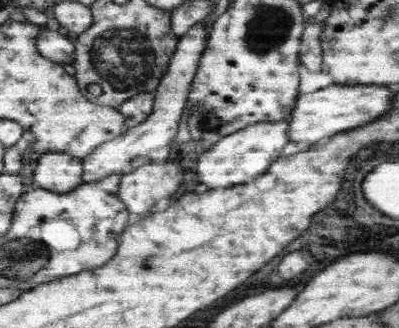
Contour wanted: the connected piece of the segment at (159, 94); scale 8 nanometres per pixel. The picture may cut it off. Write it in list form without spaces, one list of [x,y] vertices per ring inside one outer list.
[[[204,19],[194,23],[189,29],[178,37],[177,45],[167,63],[167,70],[159,80],[153,92],[152,110],[146,119],[137,126],[127,128],[125,133],[98,145],[91,153],[80,159],[82,165],[82,181],[89,183],[99,178],[107,178],[113,174],[124,174],[131,167],[129,162],[133,157],[148,157],[151,162],[162,164],[169,156],[167,145],[173,141],[181,119],[181,111],[186,105],[187,94],[191,80],[197,70],[200,53],[207,45],[205,39]]]

